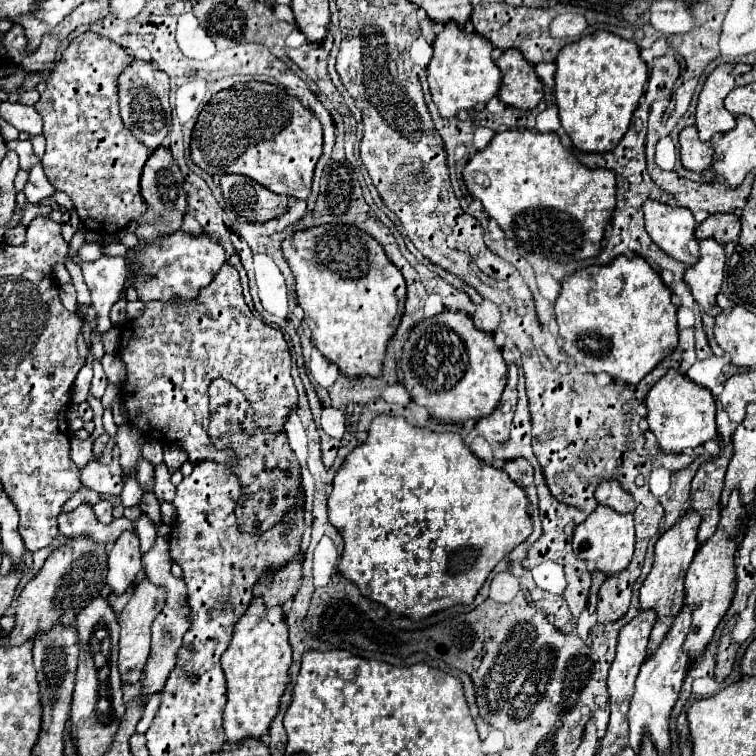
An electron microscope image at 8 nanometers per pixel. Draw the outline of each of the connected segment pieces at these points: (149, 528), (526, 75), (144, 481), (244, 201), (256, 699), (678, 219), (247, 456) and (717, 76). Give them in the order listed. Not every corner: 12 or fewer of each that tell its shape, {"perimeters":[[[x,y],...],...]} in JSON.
{"perimeters":[[[146,514],[134,524],[140,552],[146,554],[156,540],[156,528]],[[506,50],[500,102],[536,108],[544,88],[534,66],[518,50]],[[146,458],[136,462],[142,490],[152,490],[154,466]],[[222,176],[224,200],[252,222],[288,208],[248,176]],[[254,598],[222,656],[228,742],[262,738],[290,682],[282,606]],[[646,200],[646,232],[660,250],[698,262],[690,210]],[[210,384],[210,444],[232,450],[240,532],[262,534],[302,488],[284,432],[250,402]],[[734,66],[713,70],[704,82],[696,128],[700,140],[730,132],[736,118],[724,108]]]}

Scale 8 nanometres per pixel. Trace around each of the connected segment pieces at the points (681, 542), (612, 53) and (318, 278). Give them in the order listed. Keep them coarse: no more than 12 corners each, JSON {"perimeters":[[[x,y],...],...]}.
{"perimeters":[[[684,512],[656,542],[640,608],[656,610],[648,654],[684,606],[700,514]],[[598,30],[556,58],[562,128],[610,152],[644,94],[640,48]],[[350,224],[282,244],[312,344],[380,376],[406,300],[384,248]]]}

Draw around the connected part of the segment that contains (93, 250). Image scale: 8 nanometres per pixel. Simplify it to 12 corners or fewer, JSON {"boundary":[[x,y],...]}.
{"boundary":[[84,244],[78,258],[84,262],[100,258],[100,244]]}

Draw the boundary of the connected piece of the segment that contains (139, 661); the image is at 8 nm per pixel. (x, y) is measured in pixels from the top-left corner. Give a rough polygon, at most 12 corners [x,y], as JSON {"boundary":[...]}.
{"boundary":[[144,576],[118,616],[118,668],[140,682],[166,590]]}

